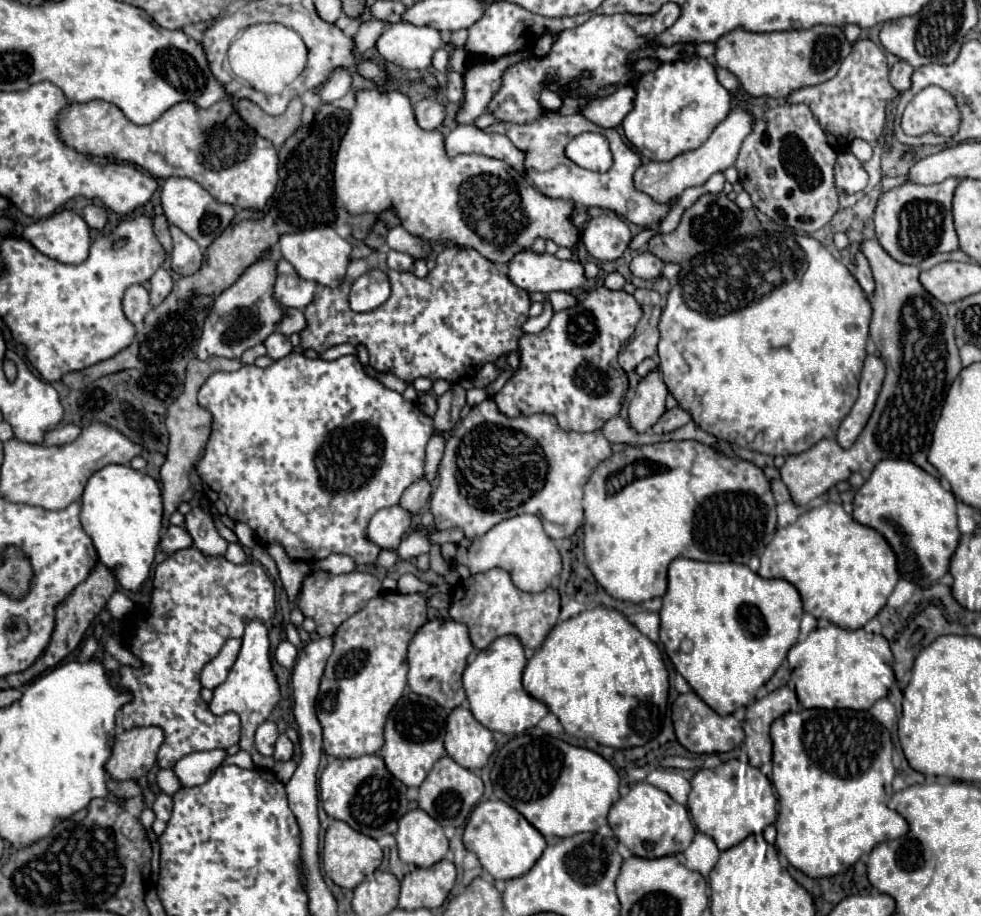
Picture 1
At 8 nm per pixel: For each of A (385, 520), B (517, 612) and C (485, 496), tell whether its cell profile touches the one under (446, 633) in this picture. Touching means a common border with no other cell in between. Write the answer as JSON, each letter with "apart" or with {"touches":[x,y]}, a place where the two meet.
{"A":"apart","B":{"touches":[467,630]},"C":"apart"}

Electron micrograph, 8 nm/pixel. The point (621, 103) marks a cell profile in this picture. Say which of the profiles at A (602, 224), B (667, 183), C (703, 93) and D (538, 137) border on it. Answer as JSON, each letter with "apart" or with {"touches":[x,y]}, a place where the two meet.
{"A":"apart","B":"apart","C":{"touches":[632,106]},"D":{"touches":[596,124]}}

